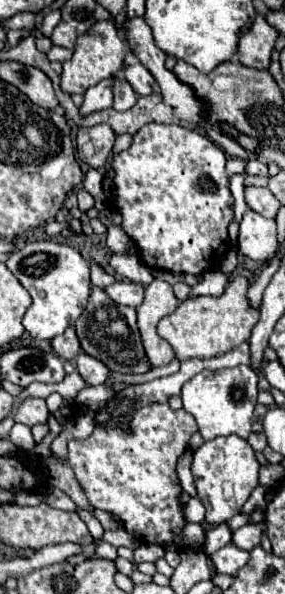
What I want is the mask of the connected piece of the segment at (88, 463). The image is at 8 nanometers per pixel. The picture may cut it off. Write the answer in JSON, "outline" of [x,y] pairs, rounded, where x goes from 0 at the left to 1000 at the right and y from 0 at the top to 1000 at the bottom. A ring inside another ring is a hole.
{"outline":[[[375,673],[382,707],[340,714],[326,731],[298,741],[242,741],[242,768],[235,778],[256,788],[284,822],[298,825],[326,855],[354,855],[389,862],[432,879],[432,889],[488,912],[558,916],[600,929],[649,929],[656,919],[642,912],[642,889],[656,875],[642,869],[642,845],[628,842],[642,825],[621,805],[621,774],[656,758],[670,734],[691,727],[691,710],[663,694],[607,694],[593,680],[537,677],[488,690],[474,690],[467,673]],[[453,710],[446,721],[432,714]]]}

